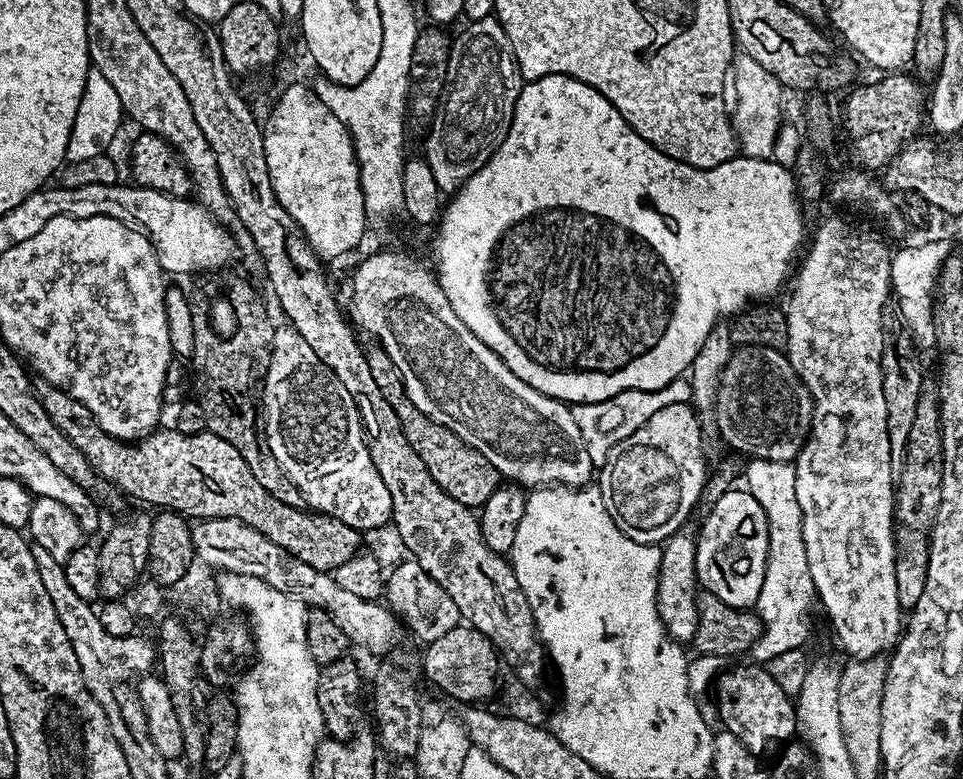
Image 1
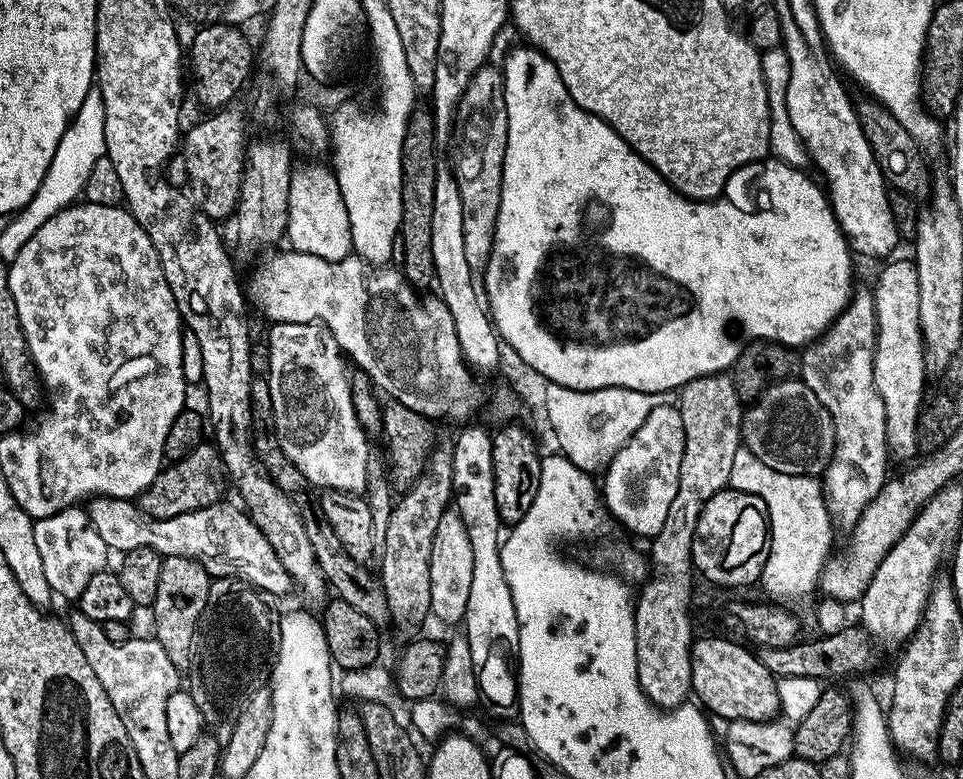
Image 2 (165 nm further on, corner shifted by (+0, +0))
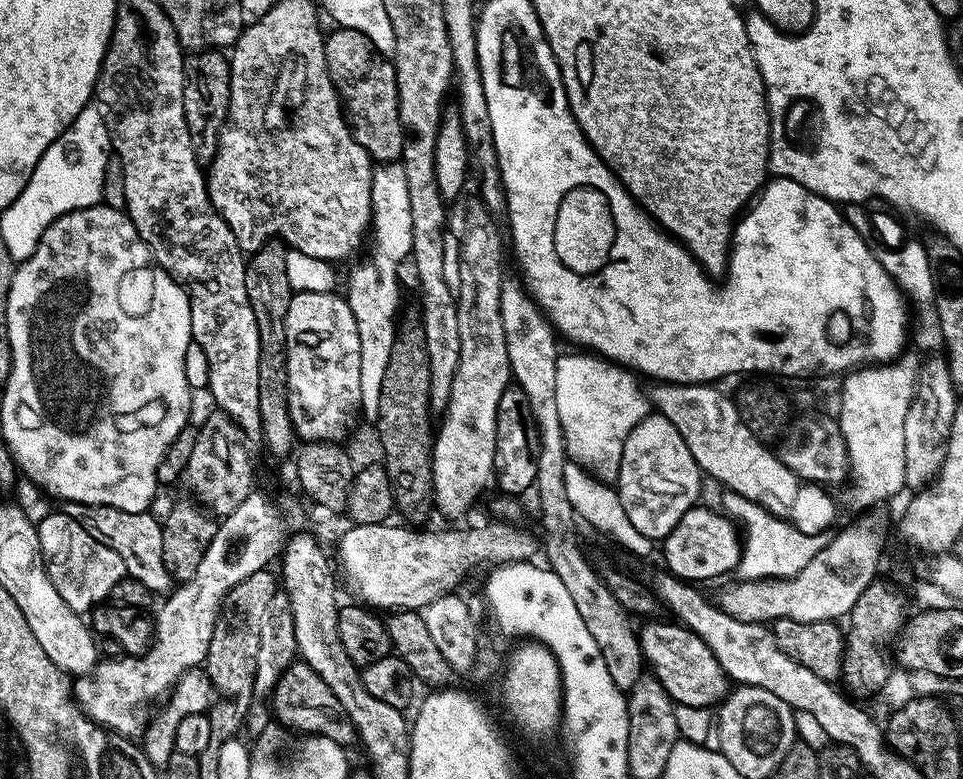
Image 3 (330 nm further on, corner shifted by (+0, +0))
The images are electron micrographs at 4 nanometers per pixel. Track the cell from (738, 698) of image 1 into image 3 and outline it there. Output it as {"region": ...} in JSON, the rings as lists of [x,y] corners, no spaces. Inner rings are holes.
{"region":[[[660,618],[653,619],[651,622],[645,623],[645,628],[641,627],[638,632],[644,663],[650,669],[651,675],[655,676],[656,680],[665,688],[666,694],[676,704],[709,709],[719,705],[730,691],[730,681],[722,666],[718,664],[718,658],[714,658],[710,646],[706,646],[706,642],[702,642],[702,638],[698,638],[698,634],[694,634],[683,624],[679,622],[663,624],[662,621],[663,619]]]}

